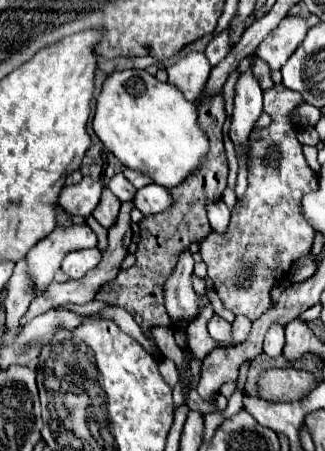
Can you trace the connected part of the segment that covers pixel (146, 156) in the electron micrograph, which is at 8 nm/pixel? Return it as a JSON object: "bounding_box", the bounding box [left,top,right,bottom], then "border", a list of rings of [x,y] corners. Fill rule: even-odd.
{"bounding_box":[93,70,209,186],"border":[[[115,70],[105,78],[101,94],[97,96],[93,130],[97,138],[105,144],[105,148],[111,150],[127,168],[147,174],[159,186],[181,184],[185,176],[193,174],[193,170],[197,170],[205,162],[205,154],[209,150],[207,136],[197,124],[197,110],[193,102],[187,102],[181,92],[177,92],[177,88],[159,82],[145,70]]]}

